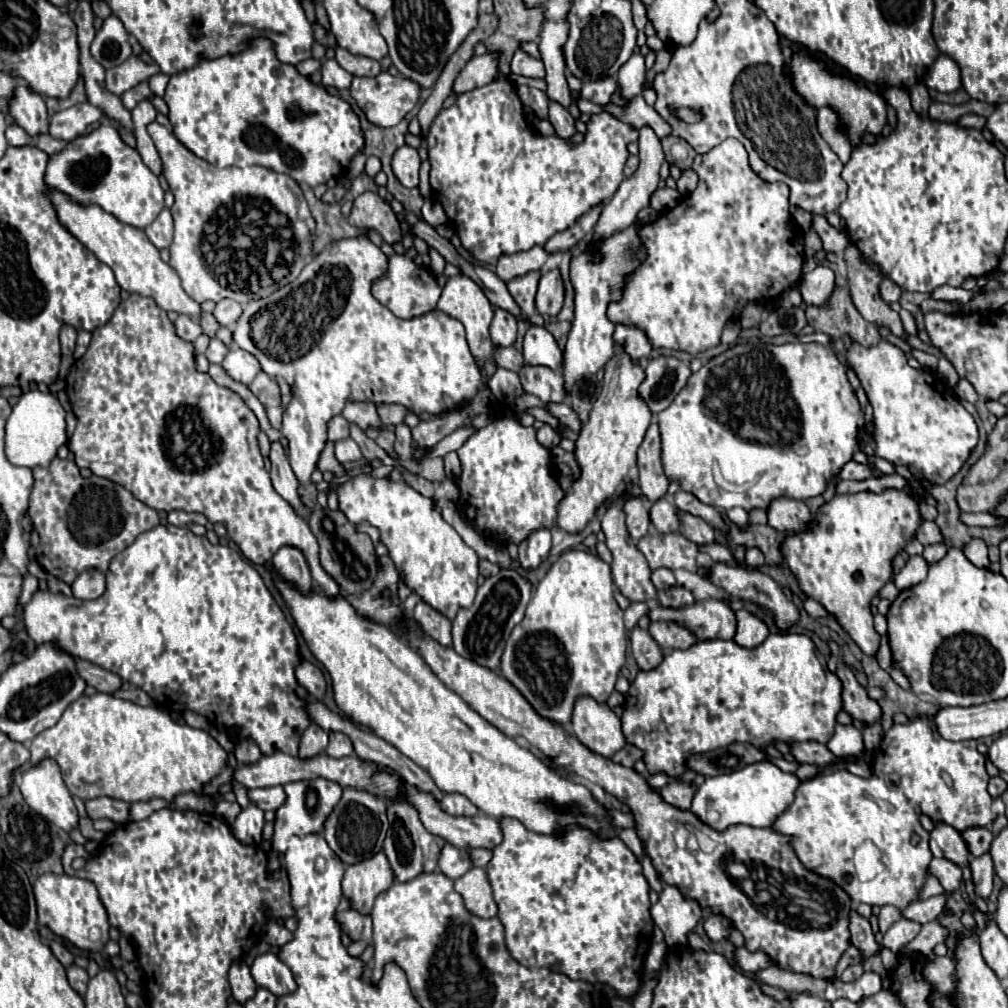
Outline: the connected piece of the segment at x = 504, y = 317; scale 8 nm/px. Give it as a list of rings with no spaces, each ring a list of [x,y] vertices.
[[[495,310],[491,322],[491,340],[495,346],[513,346],[517,336],[517,318],[507,310]]]

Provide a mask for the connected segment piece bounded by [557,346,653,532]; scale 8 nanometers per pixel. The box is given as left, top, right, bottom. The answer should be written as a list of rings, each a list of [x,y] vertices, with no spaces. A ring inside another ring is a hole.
[[[623,346],[615,348],[613,358],[605,364],[605,382],[603,390],[593,404],[591,418],[583,426],[577,438],[575,458],[581,466],[581,478],[573,484],[573,492],[567,494],[557,508],[557,528],[565,532],[581,532],[585,524],[595,516],[595,510],[623,486],[623,480],[629,476],[637,464],[637,448],[643,442],[643,436],[651,424],[653,412],[639,394],[639,386],[645,380],[645,370],[639,362],[633,362],[625,354]]]

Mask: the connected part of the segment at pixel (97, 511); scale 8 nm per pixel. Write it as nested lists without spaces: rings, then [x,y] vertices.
[[[53,458],[51,464],[45,468],[41,468],[41,466],[33,468],[33,476],[35,476],[35,486],[33,486],[31,500],[29,500],[29,516],[41,536],[41,542],[37,546],[37,562],[43,566],[43,570],[47,574],[51,574],[67,584],[71,584],[81,572],[85,572],[89,568],[107,572],[111,560],[121,550],[131,546],[139,534],[153,530],[155,526],[161,524],[159,512],[145,506],[137,498],[131,498],[131,492],[125,490],[123,486],[119,486],[107,478],[99,478],[99,476],[81,478],[79,468],[73,460]]]

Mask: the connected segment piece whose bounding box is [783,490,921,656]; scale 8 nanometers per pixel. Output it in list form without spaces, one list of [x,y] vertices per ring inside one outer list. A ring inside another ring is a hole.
[[[885,490],[883,494],[843,494],[835,496],[831,502],[823,504],[817,512],[817,526],[803,534],[791,534],[783,544],[783,556],[789,570],[797,576],[799,588],[809,596],[821,602],[829,614],[837,618],[837,622],[849,632],[855,644],[867,654],[877,656],[879,650],[879,634],[873,628],[873,616],[869,610],[871,598],[879,592],[879,588],[891,580],[891,560],[905,544],[915,536],[917,526],[921,524],[917,500],[899,492]]]

